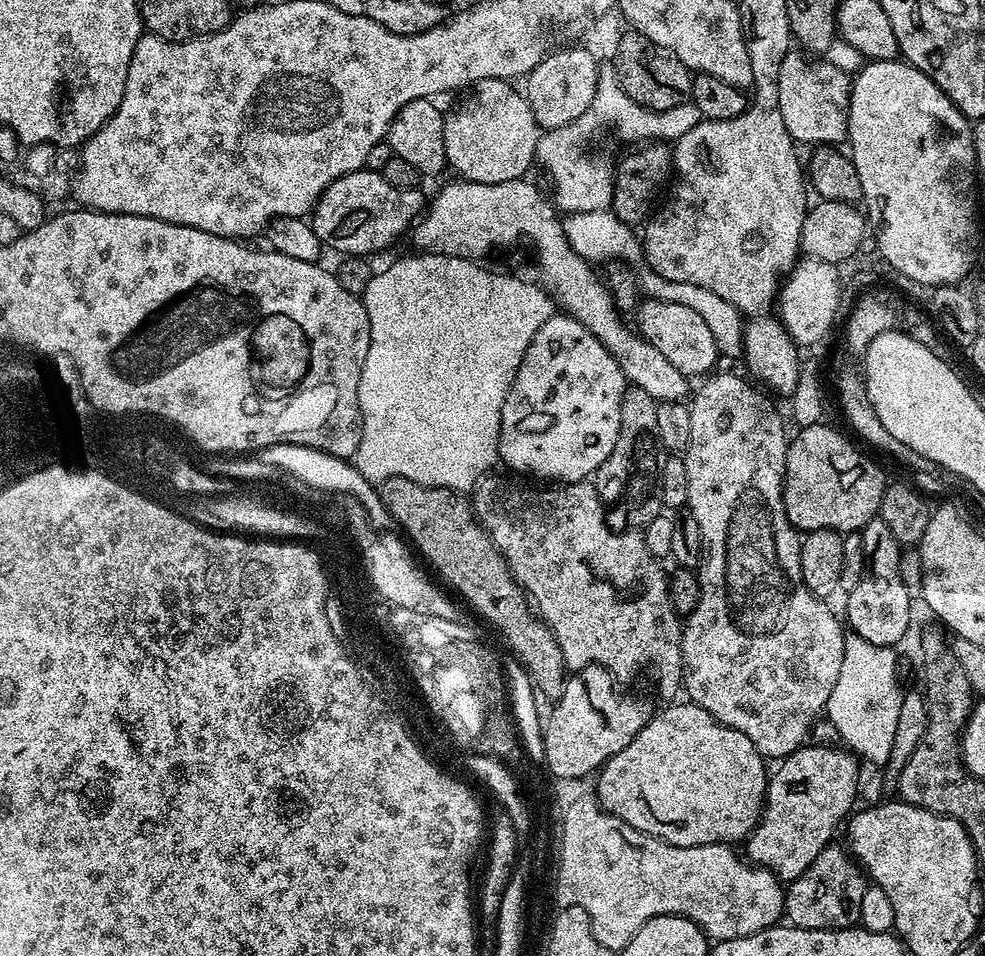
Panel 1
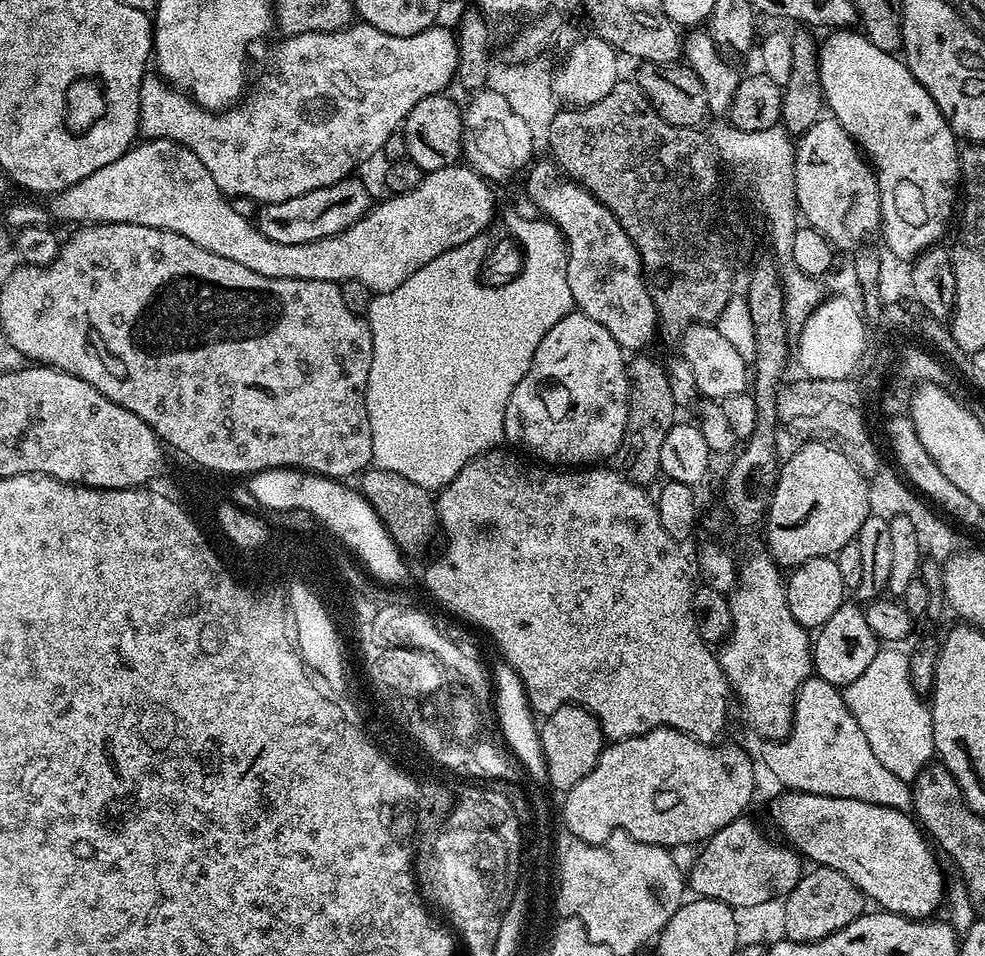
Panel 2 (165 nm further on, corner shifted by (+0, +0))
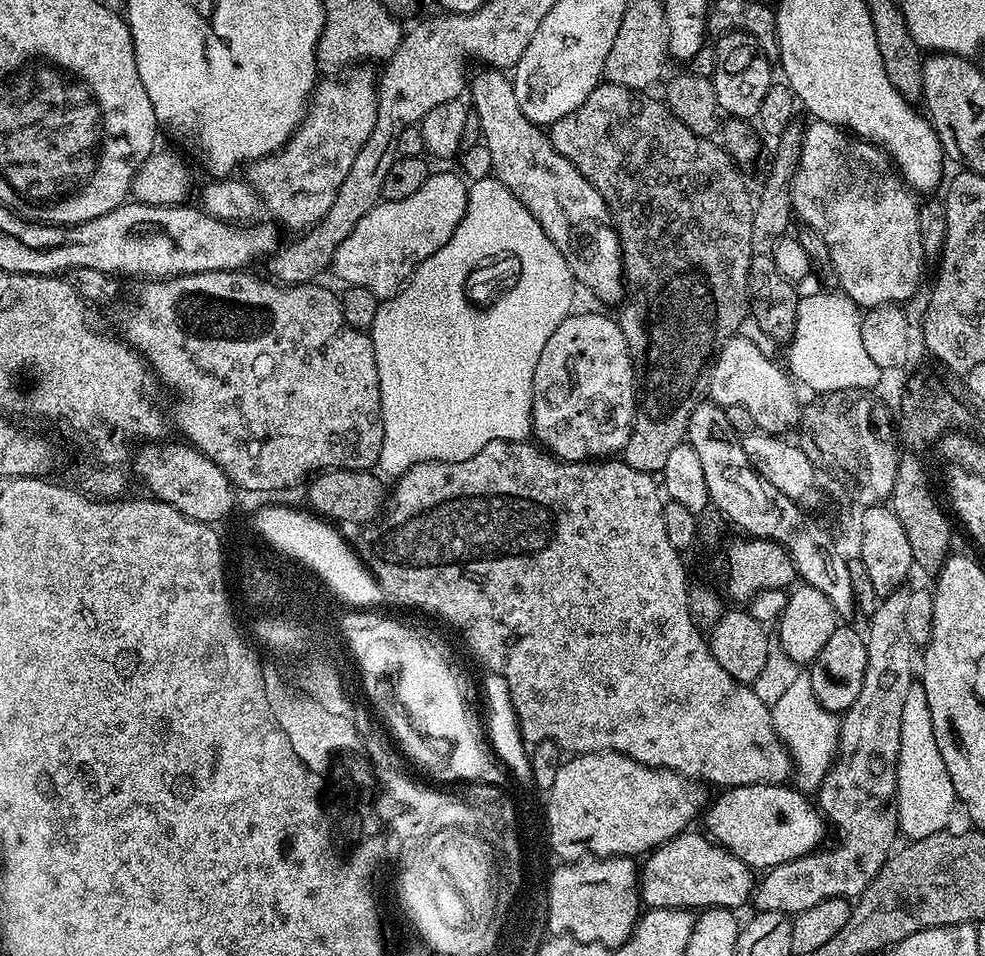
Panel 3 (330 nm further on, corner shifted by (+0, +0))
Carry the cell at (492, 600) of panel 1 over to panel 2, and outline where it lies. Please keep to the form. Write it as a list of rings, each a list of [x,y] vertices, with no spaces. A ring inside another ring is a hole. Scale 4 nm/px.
[[[375,466],[359,473],[359,480],[359,492],[377,512],[402,553],[416,552],[431,542],[438,517],[434,496],[429,489],[410,482],[410,478],[402,478],[402,474],[394,474],[394,470],[382,470]]]

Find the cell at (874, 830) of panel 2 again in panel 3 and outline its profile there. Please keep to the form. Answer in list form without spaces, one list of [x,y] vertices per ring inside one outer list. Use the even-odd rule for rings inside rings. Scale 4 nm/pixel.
[[[787,783],[747,784],[721,791],[721,796],[707,805],[702,816],[708,823],[707,835],[753,870],[782,866],[815,852],[821,847],[826,821],[804,792],[788,787]]]

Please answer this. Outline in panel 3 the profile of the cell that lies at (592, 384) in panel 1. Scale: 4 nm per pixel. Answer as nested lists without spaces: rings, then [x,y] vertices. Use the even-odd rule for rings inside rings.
[[[578,312],[570,314],[562,322],[562,326],[558,326],[554,334],[550,334],[550,342],[542,350],[542,358],[538,358],[538,366],[534,370],[534,382],[532,383],[532,430],[535,439],[553,456],[569,462],[588,462],[593,458],[608,458],[613,454],[623,453],[632,433],[632,423],[636,421],[638,374],[636,378],[636,372],[632,369],[632,356],[628,353],[628,340],[624,337],[623,330],[610,317],[603,316],[600,312]]]

